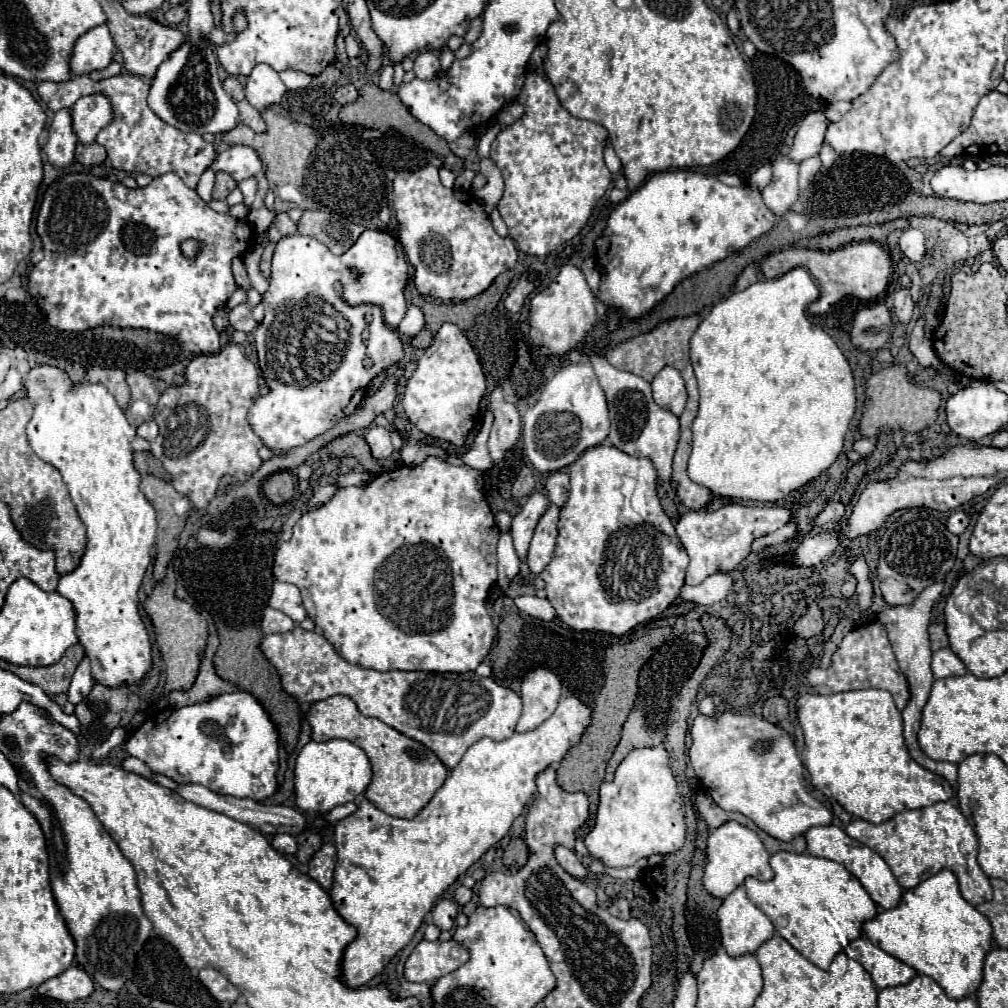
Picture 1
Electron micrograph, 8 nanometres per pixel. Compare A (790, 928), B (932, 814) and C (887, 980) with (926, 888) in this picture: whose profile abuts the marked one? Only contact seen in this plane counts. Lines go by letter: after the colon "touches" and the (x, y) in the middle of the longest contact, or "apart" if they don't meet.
A: touches (867, 921)
B: touches (957, 881)
C: touches (890, 954)

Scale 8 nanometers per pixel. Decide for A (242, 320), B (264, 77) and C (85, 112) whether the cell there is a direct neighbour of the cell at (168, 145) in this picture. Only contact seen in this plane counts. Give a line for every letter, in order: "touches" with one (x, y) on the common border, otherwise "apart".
A: apart
B: apart
C: touches (109, 103)

